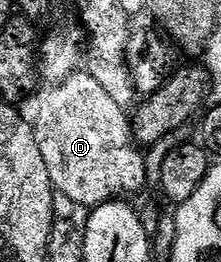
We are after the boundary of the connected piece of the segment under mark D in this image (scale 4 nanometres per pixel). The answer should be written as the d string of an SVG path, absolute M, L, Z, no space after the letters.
M85 71L45 87L42 94L37 94L32 124L55 190L78 205L93 207L144 188L146 161L134 140L127 110L120 108Z

